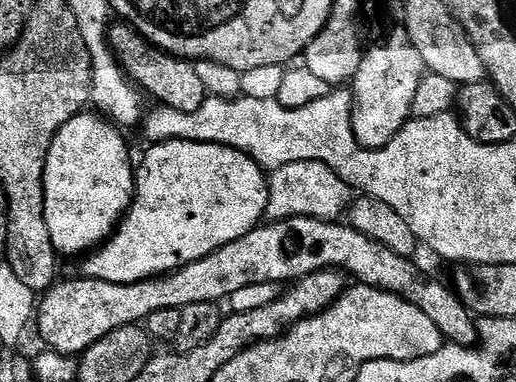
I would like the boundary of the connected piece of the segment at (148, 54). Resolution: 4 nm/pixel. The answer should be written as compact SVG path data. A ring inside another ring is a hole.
M113 23L108 26L108 44L125 73L129 74L145 93L149 92L164 108L184 113L199 111L199 107L203 107L207 94L199 74L195 71L194 62L177 57L173 53L166 53L165 50L151 45L134 25L117 24L121 25Z

